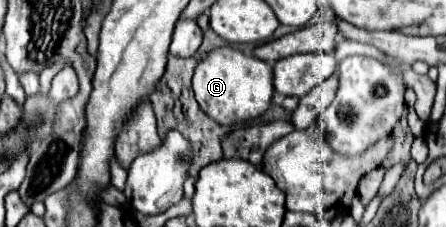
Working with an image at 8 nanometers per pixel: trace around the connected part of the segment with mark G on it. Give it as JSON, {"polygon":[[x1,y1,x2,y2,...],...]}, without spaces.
{"polygon":[[232,47,214,49,198,63,192,79,192,89,200,109,220,125,236,125,240,121,260,117,272,103,274,69,256,57,248,57]]}

